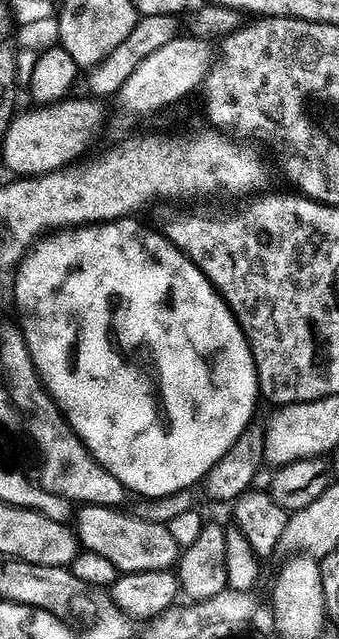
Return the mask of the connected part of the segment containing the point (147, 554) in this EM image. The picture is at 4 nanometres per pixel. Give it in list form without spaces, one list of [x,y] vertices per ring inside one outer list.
[[[82,506],[75,515],[77,527],[75,535],[80,546],[86,551],[105,557],[115,565],[118,572],[129,574],[151,573],[152,571],[170,571],[178,566],[183,547],[177,544],[170,528],[164,523],[152,519],[136,519],[133,515],[111,507]]]

